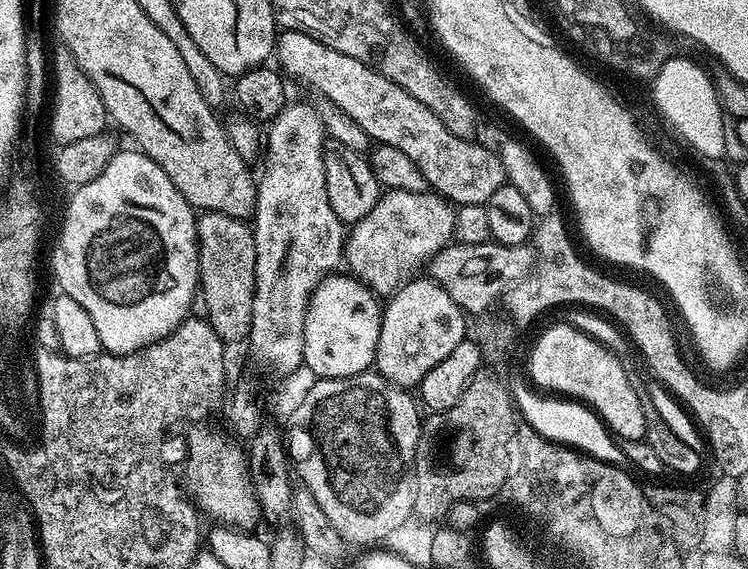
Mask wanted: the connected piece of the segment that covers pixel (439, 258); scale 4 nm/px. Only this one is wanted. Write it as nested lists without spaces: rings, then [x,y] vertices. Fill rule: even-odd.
[[[453,242],[427,261],[427,275],[442,290],[446,290],[450,298],[454,298],[454,302],[465,314],[479,314],[492,296],[503,286],[509,286],[511,279],[517,274],[517,254],[517,251],[495,242],[487,244]]]

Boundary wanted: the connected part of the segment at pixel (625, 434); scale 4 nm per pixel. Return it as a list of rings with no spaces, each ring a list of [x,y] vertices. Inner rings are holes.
[[[558,322],[553,328],[546,329],[532,348],[532,357],[528,360],[528,368],[532,371],[531,383],[537,389],[583,402],[604,421],[604,427],[613,437],[644,440],[648,423],[643,406],[619,365],[620,356],[602,345],[599,339],[565,322]]]

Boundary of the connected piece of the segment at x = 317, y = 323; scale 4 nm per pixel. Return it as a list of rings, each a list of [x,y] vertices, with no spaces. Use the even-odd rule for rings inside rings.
[[[329,274],[317,284],[308,299],[308,309],[304,322],[304,363],[305,369],[313,372],[313,377],[333,380],[346,378],[359,372],[367,372],[376,363],[376,347],[380,337],[382,304],[375,292],[367,284],[351,274],[336,276]]]

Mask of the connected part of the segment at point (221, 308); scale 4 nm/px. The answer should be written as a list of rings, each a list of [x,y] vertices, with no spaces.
[[[200,212],[196,221],[196,237],[200,239],[199,291],[206,298],[208,324],[225,345],[247,341],[254,310],[256,281],[256,243],[252,228],[230,214]]]

